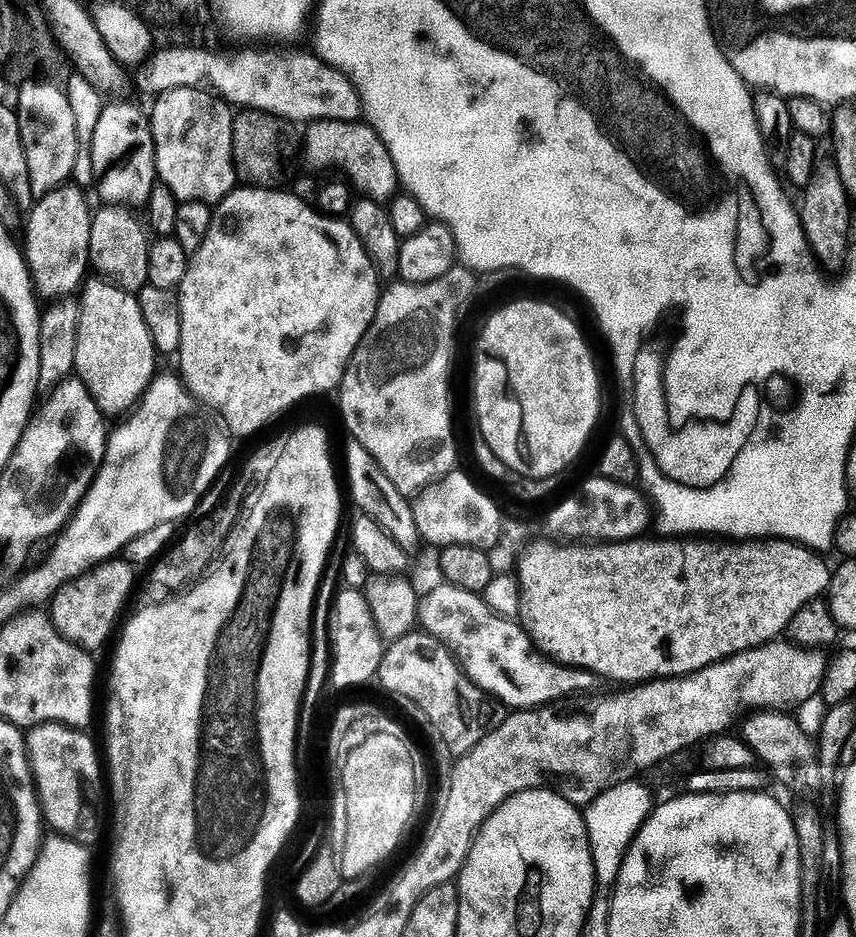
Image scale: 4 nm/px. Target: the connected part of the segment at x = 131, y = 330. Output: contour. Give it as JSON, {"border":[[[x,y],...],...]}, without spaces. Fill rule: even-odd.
{"border":[[[115,286],[103,287],[85,287],[83,289],[74,372],[104,416],[106,414],[123,417],[125,414],[131,413],[143,400],[148,385],[157,375],[156,358],[158,359],[158,351],[151,331],[144,324],[143,312],[140,309],[137,297],[123,292]]]}

